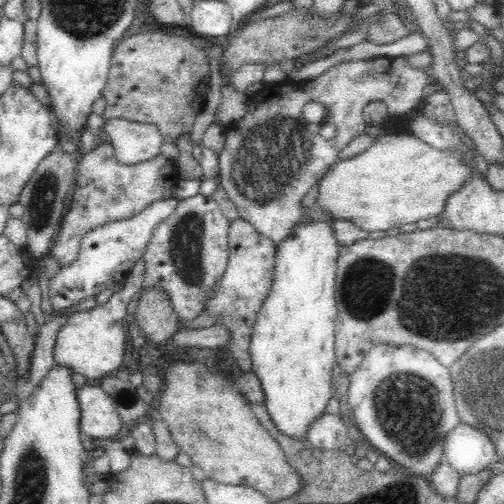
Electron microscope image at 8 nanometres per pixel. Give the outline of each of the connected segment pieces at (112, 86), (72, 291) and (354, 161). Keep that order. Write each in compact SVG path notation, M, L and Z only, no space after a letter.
M140 32L115 44L112 52L107 84L102 97L106 99L106 110L101 114L104 121L123 119L144 124L156 124L163 141L173 143L181 134L190 133L197 115L204 109L206 94L211 80L210 64L201 44L192 37L164 34L164 32Z
M172 197L152 202L140 215L132 219L107 223L84 235L76 260L70 266L60 268L55 277L49 280L48 289L52 308L57 311L76 305L80 300L96 296L102 290L111 288L124 279L133 270L132 266L145 254L155 227L174 212L178 201Z
M387 131L365 152L329 167L320 181L315 206L362 231L388 233L404 224L440 216L448 196L471 175L467 164L456 149L440 151L413 134Z

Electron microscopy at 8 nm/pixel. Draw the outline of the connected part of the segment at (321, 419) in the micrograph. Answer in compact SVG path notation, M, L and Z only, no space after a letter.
M322 414L318 416L306 432L310 446L319 449L340 449L348 438L347 425L340 414Z

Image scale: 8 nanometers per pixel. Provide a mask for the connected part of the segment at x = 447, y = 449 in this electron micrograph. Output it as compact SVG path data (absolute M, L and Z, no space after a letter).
M459 423L444 441L443 456L460 474L478 474L498 456L492 439L481 429Z

